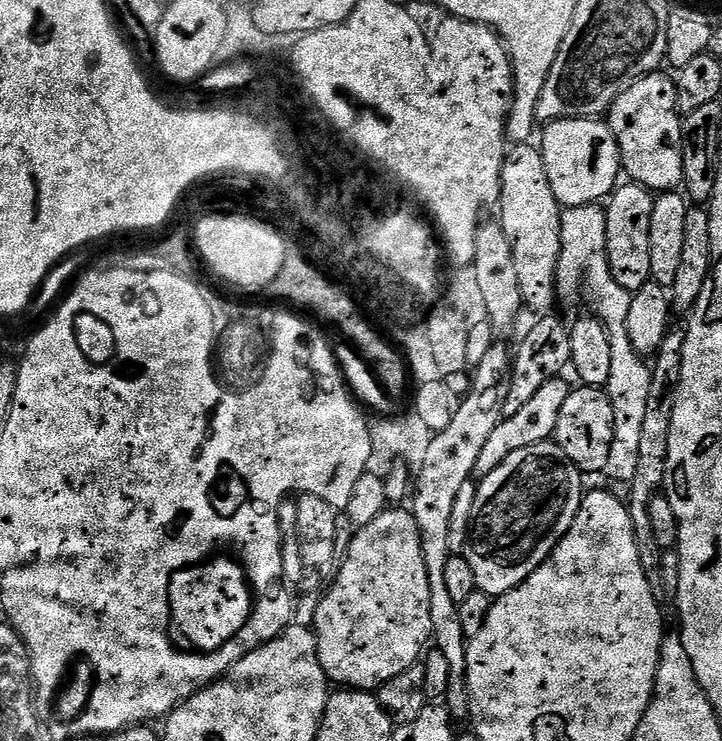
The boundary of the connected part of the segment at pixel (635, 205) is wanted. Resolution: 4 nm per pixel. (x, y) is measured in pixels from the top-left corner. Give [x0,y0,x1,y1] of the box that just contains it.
[606,182,654,293]

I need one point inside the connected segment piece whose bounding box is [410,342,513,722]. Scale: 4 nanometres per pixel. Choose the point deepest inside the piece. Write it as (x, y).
(449, 462)

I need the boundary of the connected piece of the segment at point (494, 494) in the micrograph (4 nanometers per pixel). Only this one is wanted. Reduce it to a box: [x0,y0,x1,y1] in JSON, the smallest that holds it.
[466,442,586,598]

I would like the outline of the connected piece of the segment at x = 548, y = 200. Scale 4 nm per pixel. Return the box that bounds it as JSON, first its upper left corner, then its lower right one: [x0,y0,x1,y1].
[498,143,562,314]

